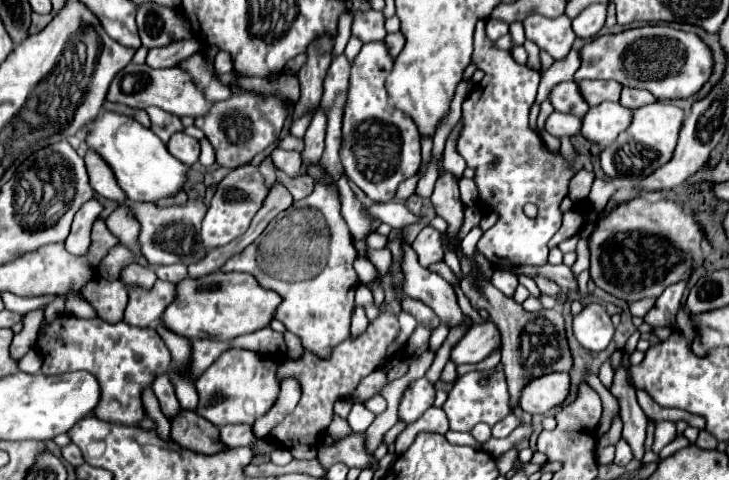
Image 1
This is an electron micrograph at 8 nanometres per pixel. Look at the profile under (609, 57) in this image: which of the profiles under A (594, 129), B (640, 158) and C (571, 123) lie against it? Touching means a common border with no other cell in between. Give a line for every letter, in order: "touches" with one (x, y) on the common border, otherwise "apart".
A: apart
B: touches (666, 100)
C: apart

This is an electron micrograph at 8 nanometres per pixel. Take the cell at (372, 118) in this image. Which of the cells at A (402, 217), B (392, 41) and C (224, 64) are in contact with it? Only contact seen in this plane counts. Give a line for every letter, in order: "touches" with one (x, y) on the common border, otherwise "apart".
A: touches (381, 202)
B: touches (387, 50)
C: apart

